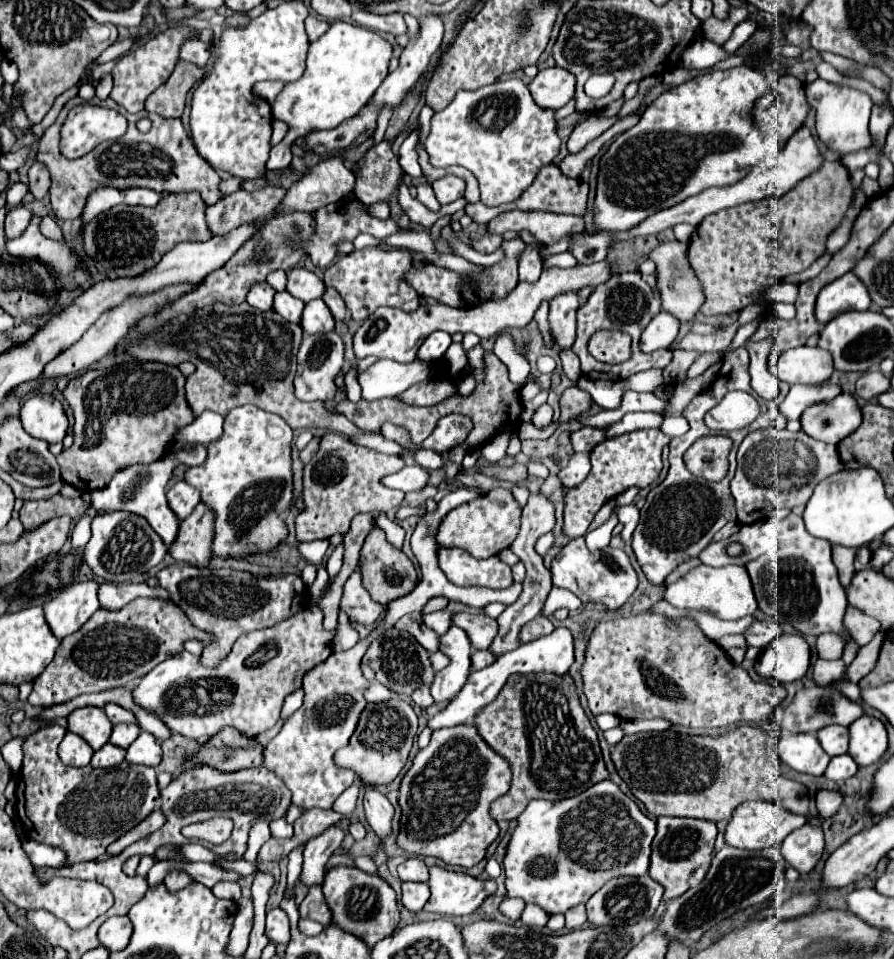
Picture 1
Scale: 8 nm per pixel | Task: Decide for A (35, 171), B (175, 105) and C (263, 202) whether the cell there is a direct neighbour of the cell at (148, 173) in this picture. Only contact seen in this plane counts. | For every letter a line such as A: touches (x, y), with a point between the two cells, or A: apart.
A: touches (47, 172)
B: touches (162, 115)
C: touches (216, 202)

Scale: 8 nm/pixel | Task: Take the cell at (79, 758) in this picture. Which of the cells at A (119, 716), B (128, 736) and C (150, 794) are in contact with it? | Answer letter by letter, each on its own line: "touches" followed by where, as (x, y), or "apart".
A: apart
B: apart
C: touches (61, 759)

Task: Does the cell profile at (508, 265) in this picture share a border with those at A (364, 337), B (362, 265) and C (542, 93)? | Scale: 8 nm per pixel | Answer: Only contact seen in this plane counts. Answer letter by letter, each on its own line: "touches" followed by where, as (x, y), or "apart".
A: touches (479, 303)
B: touches (411, 285)
C: apart

